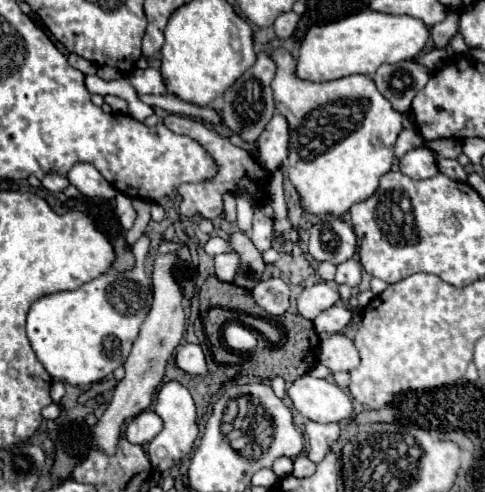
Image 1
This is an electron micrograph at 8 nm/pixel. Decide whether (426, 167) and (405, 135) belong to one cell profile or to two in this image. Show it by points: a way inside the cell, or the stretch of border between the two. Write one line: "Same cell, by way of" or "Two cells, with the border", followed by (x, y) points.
Two cells, with the border (399, 160), (400, 158), (403, 158), (410, 150), (415, 150), (416, 148), (425, 147), (427, 145)

